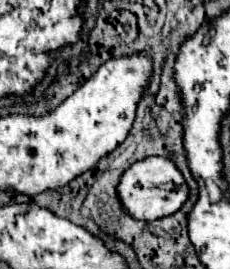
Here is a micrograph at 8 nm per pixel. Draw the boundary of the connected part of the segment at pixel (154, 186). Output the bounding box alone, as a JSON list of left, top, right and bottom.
[116,156,188,222]

